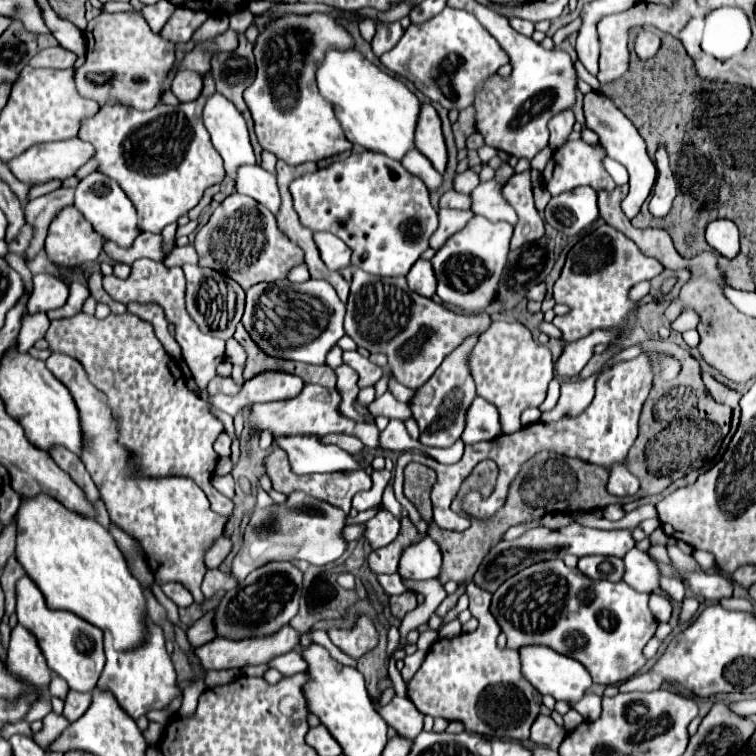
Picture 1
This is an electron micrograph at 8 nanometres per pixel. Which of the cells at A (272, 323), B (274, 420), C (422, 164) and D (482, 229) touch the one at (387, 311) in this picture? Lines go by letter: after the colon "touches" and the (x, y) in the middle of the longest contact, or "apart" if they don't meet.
A: touches (343, 319)
B: apart
C: apart
D: touches (463, 311)

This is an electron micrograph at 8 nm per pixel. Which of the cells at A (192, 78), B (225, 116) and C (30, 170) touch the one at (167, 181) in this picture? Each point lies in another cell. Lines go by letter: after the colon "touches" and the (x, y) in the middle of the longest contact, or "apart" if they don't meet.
A: touches (198, 96)
B: touches (209, 135)
C: touches (90, 143)

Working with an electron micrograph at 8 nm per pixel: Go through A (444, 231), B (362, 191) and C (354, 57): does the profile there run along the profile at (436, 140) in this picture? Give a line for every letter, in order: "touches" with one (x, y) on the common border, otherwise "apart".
A: apart
B: apart
C: touches (416, 124)

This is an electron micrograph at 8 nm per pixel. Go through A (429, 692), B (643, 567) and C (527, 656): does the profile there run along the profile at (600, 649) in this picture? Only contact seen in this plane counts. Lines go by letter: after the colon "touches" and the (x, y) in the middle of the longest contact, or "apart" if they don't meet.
A: touches (492, 614)
B: touches (634, 588)
C: touches (564, 655)

